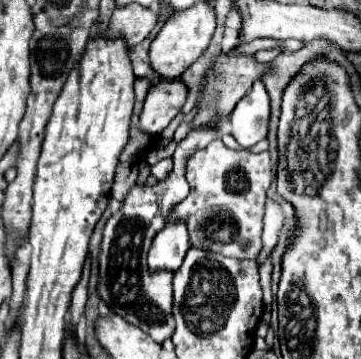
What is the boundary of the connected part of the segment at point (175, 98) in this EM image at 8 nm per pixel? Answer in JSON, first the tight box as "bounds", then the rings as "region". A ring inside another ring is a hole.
{"bounds":[140,80,188,136],"region":[[[160,80],[148,90],[140,114],[140,130],[158,136],[180,112],[188,96],[188,88],[180,80]]]}

